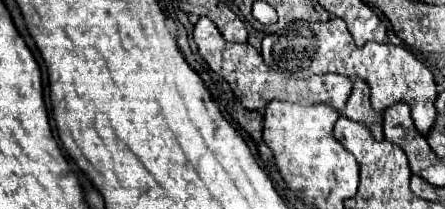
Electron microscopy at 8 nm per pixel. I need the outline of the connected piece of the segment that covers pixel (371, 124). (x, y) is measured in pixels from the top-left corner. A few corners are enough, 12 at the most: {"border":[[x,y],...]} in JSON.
{"border":[[354,80],[342,114],[382,142],[382,114],[370,106],[368,84]]}

